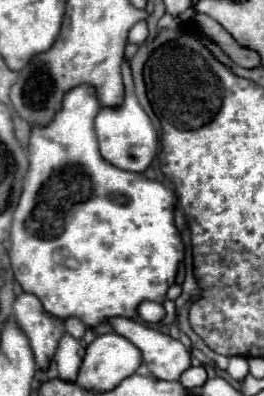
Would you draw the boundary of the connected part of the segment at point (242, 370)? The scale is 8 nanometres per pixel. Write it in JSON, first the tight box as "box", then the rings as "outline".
{"box":[228,356,248,380],"outline":[[[232,356],[230,358],[230,366],[228,366],[228,374],[236,380],[242,380],[248,374],[248,362],[242,356]]]}

